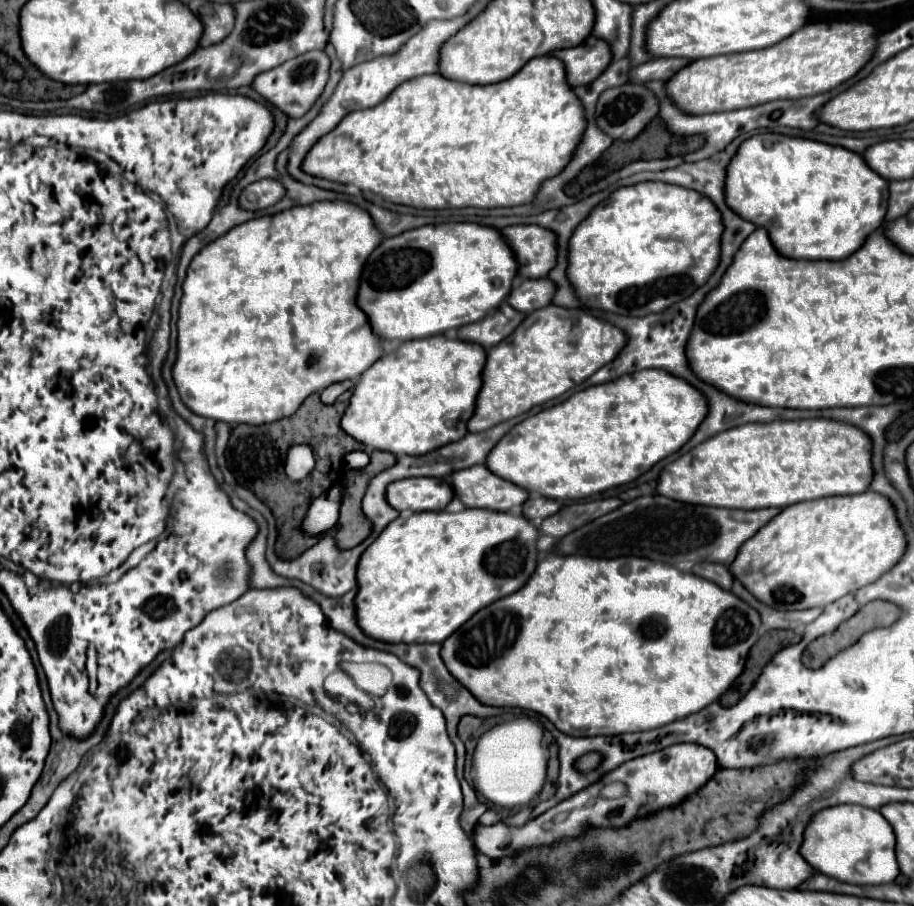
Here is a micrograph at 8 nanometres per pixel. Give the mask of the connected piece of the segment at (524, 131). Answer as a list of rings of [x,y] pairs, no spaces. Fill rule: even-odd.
[[[543,55],[543,57],[531,59],[511,79],[505,79],[503,83],[493,83],[493,85],[467,85],[467,83],[459,83],[459,81],[453,81],[453,79],[447,79],[447,77],[441,77],[441,75],[423,75],[423,77],[405,81],[383,103],[379,103],[373,109],[349,113],[349,117],[345,117],[345,121],[337,129],[333,129],[333,133],[329,133],[329,137],[321,137],[321,141],[317,141],[317,145],[313,145],[313,149],[309,151],[309,157],[305,157],[305,169],[309,169],[309,173],[313,173],[313,175],[331,179],[331,181],[339,181],[339,183],[351,183],[351,185],[357,185],[365,191],[371,191],[371,193],[379,195],[379,197],[385,197],[393,203],[403,203],[403,205],[411,205],[411,207],[417,207],[417,209],[511,207],[511,205],[533,203],[541,183],[545,179],[551,179],[551,177],[559,175],[567,167],[567,163],[571,161],[577,145],[581,143],[585,127],[587,127],[585,107],[579,101],[579,97],[573,93],[573,87],[567,83],[565,65],[553,55]]]

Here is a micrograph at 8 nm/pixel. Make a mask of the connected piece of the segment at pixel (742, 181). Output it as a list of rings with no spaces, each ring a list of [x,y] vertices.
[[[761,133],[761,135],[753,135],[751,139],[743,141],[737,155],[729,163],[725,191],[727,191],[729,207],[733,207],[735,213],[739,213],[743,219],[753,221],[757,227],[765,227],[769,231],[769,237],[771,237],[773,245],[783,255],[787,255],[791,259],[847,259],[849,255],[853,255],[865,243],[869,233],[873,233],[877,227],[883,225],[883,219],[885,219],[885,213],[887,213],[887,199],[889,199],[889,181],[883,179],[879,173],[875,173],[865,163],[861,153],[855,153],[851,149],[821,143],[821,141],[813,141],[813,139],[805,139],[805,137],[789,137],[789,135],[781,135],[781,133]]]

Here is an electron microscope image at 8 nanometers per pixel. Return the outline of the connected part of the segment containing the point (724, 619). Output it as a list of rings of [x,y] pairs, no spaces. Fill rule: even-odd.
[[[549,555],[539,561],[533,577],[513,595],[495,601],[493,605],[477,611],[461,629],[457,629],[441,649],[441,657],[447,669],[465,685],[481,703],[497,707],[521,707],[531,709],[547,717],[559,731],[573,737],[591,737],[591,735],[621,735],[645,729],[657,729],[673,721],[685,719],[691,713],[701,711],[715,699],[719,699],[727,687],[743,673],[747,653],[763,635],[763,623],[757,609],[733,595],[731,591],[705,581],[693,573],[675,569],[673,565],[651,561],[645,557],[617,557],[617,559],[597,559],[581,555]]]

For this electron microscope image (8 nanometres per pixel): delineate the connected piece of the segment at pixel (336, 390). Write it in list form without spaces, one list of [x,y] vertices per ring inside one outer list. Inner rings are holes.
[[[343,381],[343,383],[337,383],[337,385],[331,385],[327,387],[323,393],[321,393],[321,401],[323,403],[335,403],[335,399],[345,393],[347,389],[353,389],[353,381]]]

